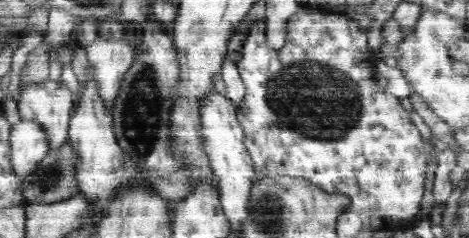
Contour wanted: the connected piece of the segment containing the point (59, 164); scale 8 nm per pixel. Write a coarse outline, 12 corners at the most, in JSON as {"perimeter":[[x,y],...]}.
{"perimeter":[[67,141],[21,181],[26,203],[77,194],[76,151]]}

